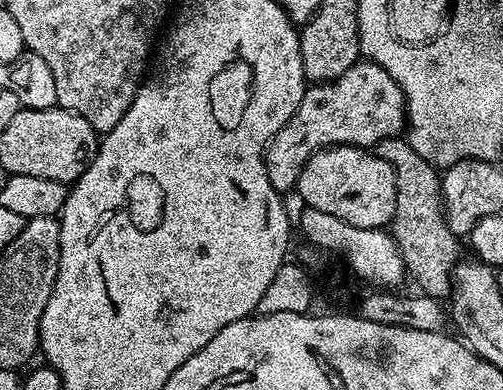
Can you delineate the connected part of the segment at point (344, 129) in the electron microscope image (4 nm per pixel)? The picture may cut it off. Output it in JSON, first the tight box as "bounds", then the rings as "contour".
{"bounds":[265,61,406,193],"contour":[[[359,61],[329,83],[306,86],[299,109],[265,148],[267,181],[279,193],[292,192],[303,165],[321,148],[352,145],[373,149],[379,141],[398,138],[406,127],[405,94],[399,84],[379,65]]]}

